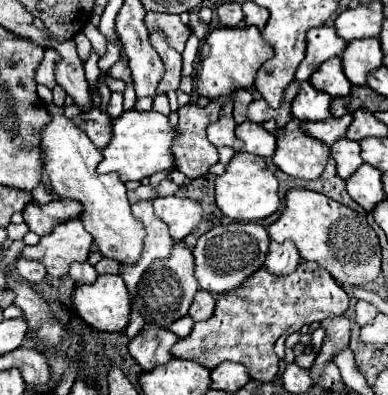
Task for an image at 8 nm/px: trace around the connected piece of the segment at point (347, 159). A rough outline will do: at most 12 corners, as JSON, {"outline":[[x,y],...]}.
{"outline":[[339,139],[331,147],[341,179],[349,179],[361,165],[357,141]]}

